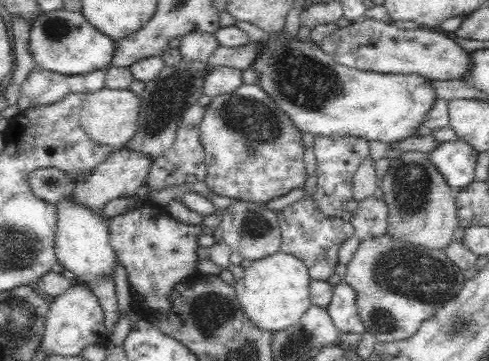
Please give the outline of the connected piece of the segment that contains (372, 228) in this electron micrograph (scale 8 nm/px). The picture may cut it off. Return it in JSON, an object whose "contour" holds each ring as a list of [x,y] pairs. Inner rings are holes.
{"contour":[[[380,194],[369,196],[359,201],[349,221],[353,225],[354,236],[360,241],[386,234],[387,205]]]}

